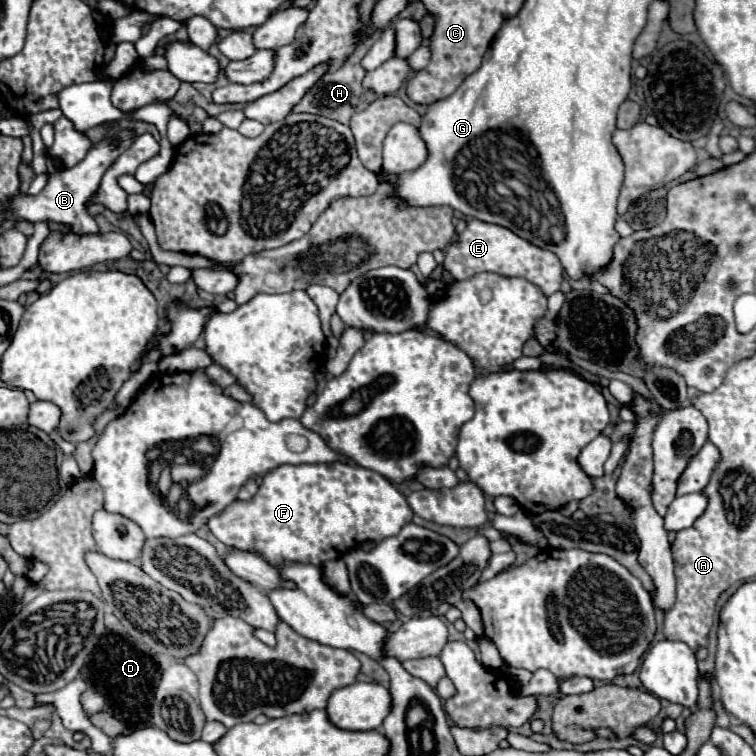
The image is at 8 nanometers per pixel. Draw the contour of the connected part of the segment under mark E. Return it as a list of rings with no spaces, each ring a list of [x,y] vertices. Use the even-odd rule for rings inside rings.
[[[470,219],[468,227],[458,235],[456,243],[450,243],[446,247],[444,263],[442,263],[442,267],[438,265],[430,273],[430,279],[440,281],[442,271],[448,271],[452,275],[452,279],[470,279],[472,275],[482,273],[482,271],[500,273],[504,277],[524,277],[524,279],[536,283],[546,295],[552,295],[554,291],[558,291],[560,283],[564,279],[562,263],[558,261],[558,257],[552,251],[532,245],[530,241],[518,237],[516,233],[512,233],[510,229],[506,229],[502,225],[492,225],[492,223],[478,221],[478,219]]]

